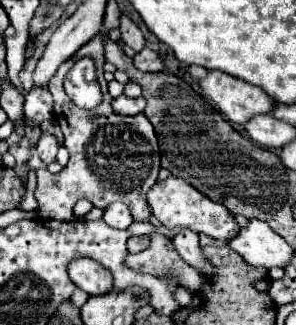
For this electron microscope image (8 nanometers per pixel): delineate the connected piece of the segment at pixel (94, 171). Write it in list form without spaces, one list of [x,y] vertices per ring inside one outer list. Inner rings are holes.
[[[104,33],[92,37],[82,49],[78,49],[68,61],[64,61],[56,75],[50,79],[48,89],[54,97],[54,117],[64,133],[64,145],[70,151],[68,165],[58,173],[52,175],[50,171],[36,171],[38,173],[38,185],[36,185],[36,199],[38,199],[38,213],[42,219],[56,219],[56,221],[68,221],[72,207],[78,199],[86,197],[94,203],[98,209],[106,209],[114,201],[122,201],[132,211],[132,217],[136,221],[148,221],[152,215],[146,203],[148,189],[156,183],[158,171],[160,171],[160,149],[158,139],[154,133],[152,123],[144,113],[140,115],[118,115],[112,109],[112,95],[108,93],[108,83],[104,79]],[[76,57],[96,57],[96,71],[98,71],[98,83],[104,93],[104,103],[100,103],[96,109],[86,111],[66,97],[62,81],[66,71],[74,65]]]

